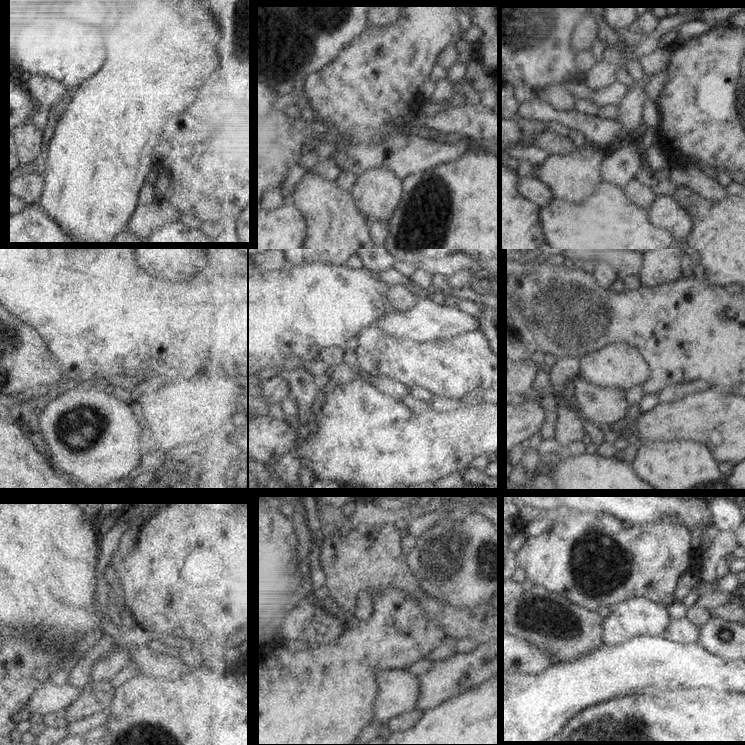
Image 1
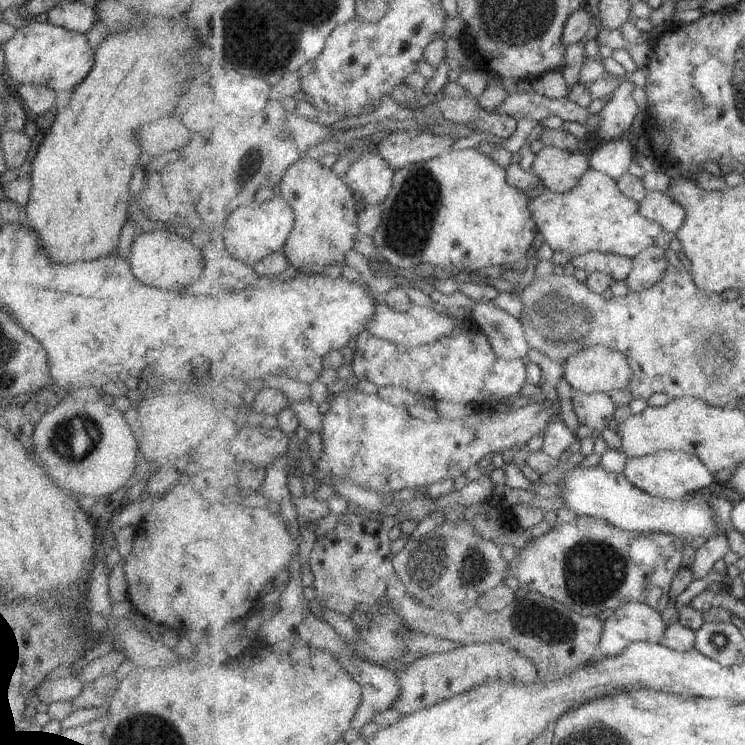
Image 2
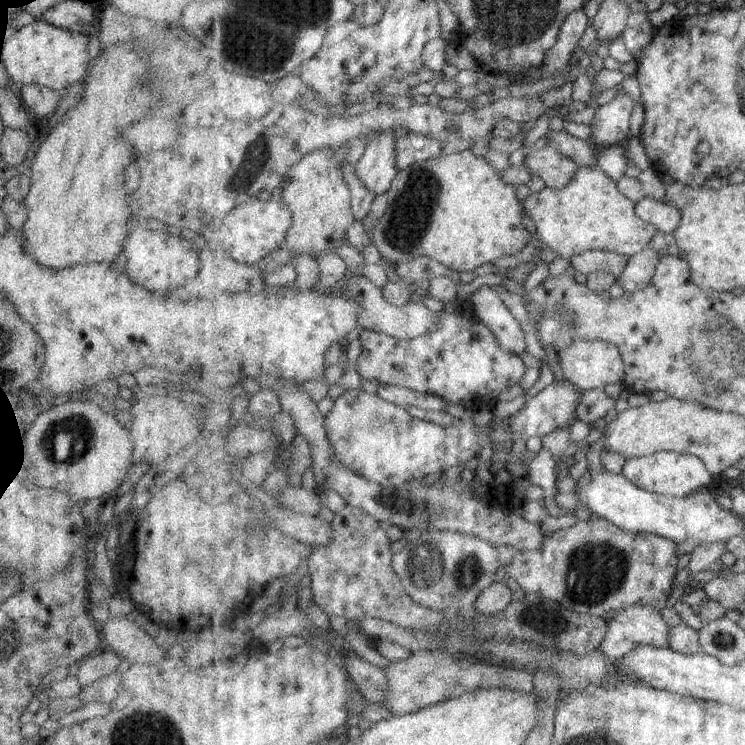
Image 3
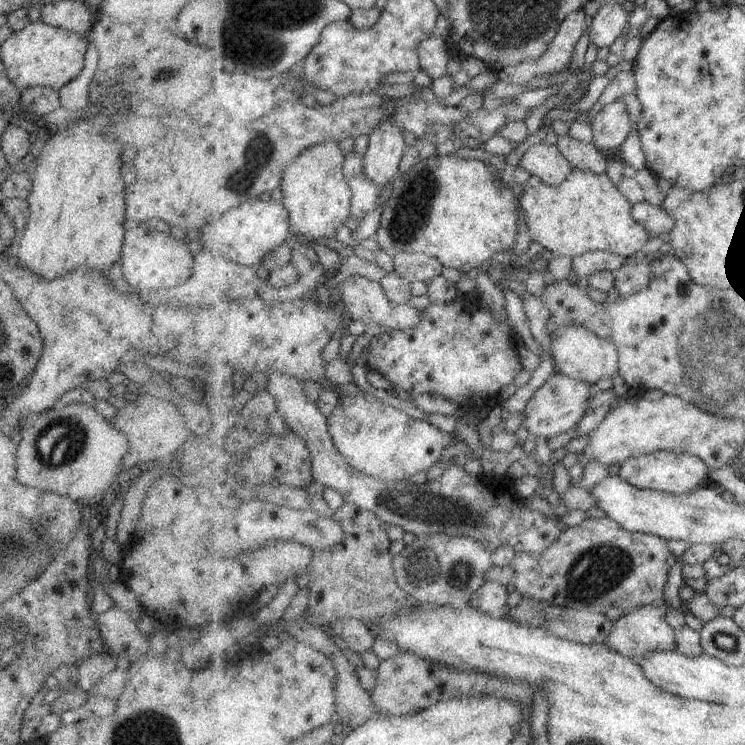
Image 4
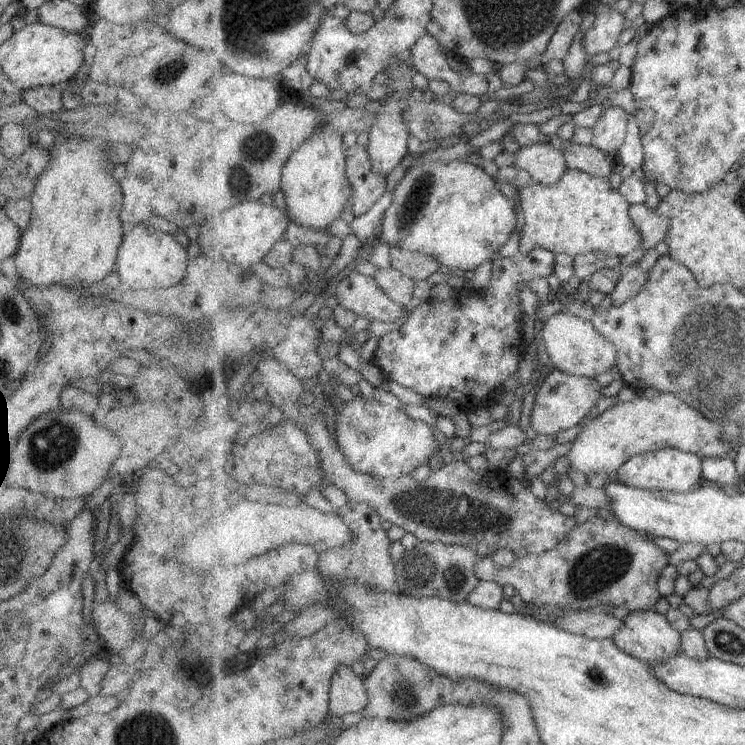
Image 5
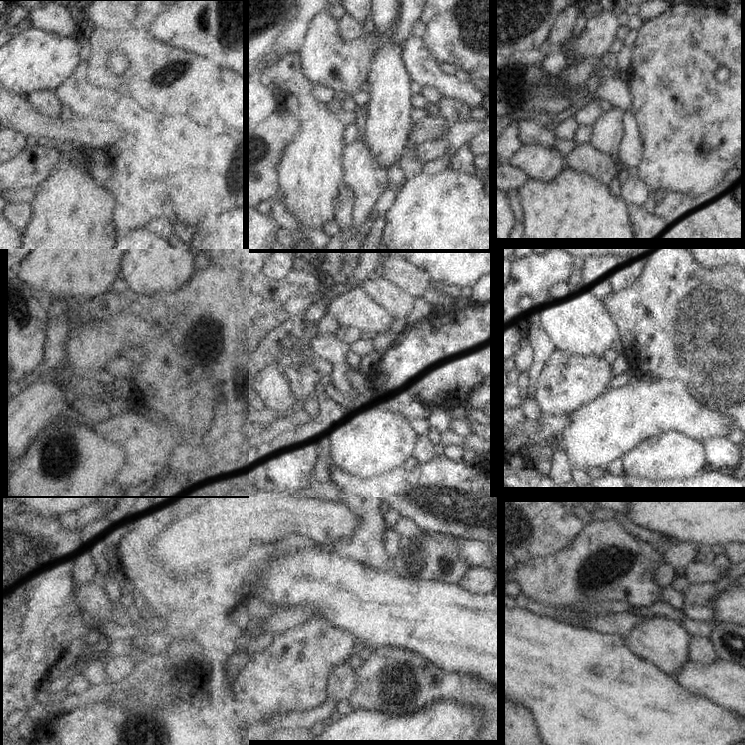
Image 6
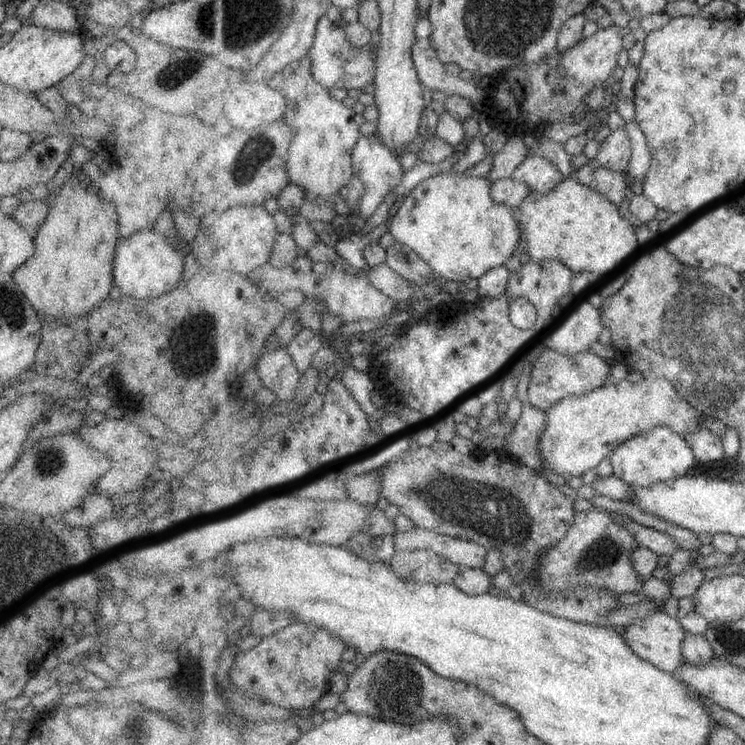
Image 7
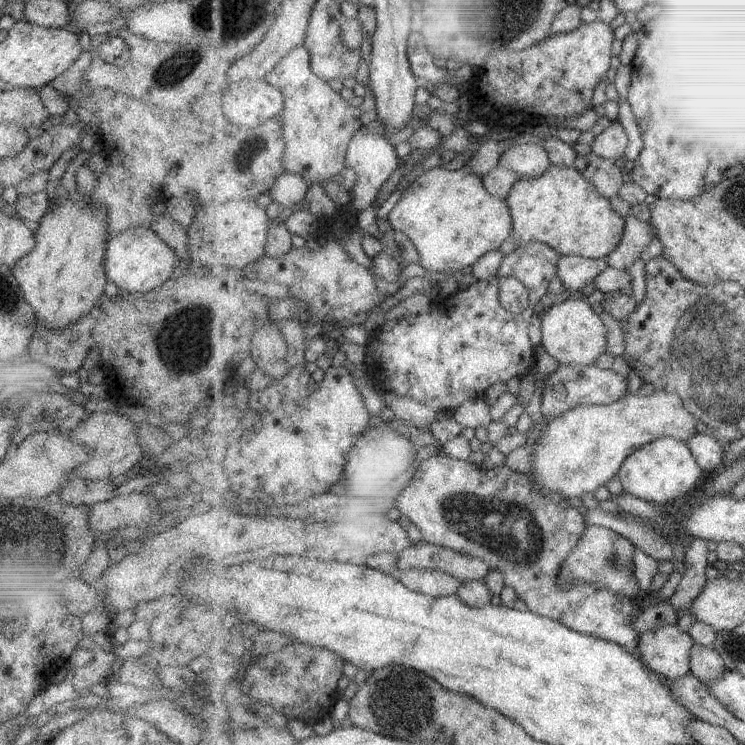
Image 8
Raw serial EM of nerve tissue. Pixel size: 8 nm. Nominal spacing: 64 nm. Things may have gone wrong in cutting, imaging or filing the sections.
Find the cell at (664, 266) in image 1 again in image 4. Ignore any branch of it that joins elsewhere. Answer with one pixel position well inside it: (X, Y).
(636, 275)

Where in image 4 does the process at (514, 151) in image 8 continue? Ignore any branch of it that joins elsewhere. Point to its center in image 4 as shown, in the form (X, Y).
(549, 164)

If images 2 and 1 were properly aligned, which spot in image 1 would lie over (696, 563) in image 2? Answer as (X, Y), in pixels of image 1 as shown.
(703, 558)

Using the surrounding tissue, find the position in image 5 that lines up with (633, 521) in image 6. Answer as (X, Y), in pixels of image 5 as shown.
(628, 520)

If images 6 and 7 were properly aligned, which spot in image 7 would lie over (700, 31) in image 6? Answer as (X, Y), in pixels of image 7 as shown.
(706, 44)

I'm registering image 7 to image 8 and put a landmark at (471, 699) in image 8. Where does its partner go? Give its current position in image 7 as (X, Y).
(466, 690)

